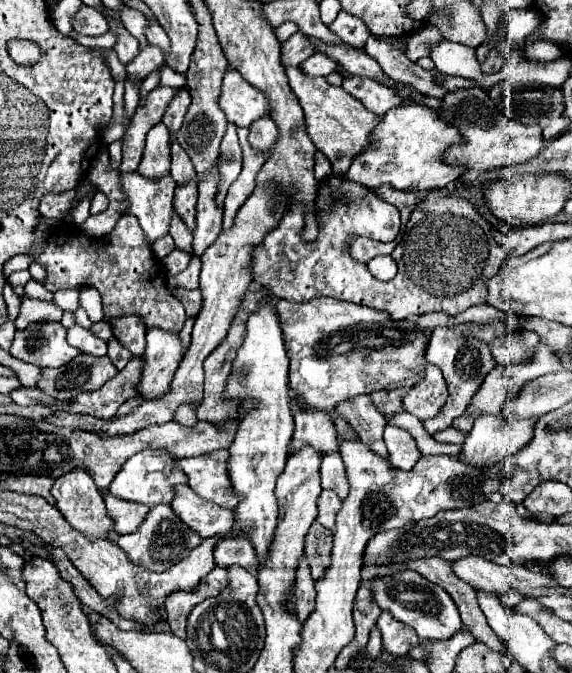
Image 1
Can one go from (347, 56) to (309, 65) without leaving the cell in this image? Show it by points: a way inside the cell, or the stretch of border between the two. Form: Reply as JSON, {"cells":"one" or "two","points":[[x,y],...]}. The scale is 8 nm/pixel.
{"cells":"two","points":[[317,51],[325,51],[326,54],[333,56],[334,60],[336,60],[336,62],[338,62],[339,65]]}

